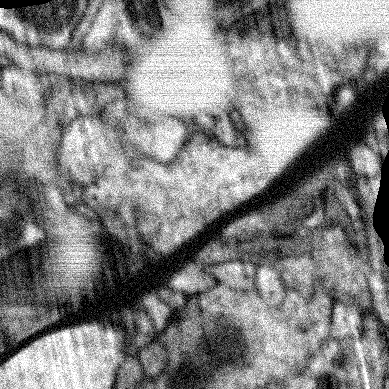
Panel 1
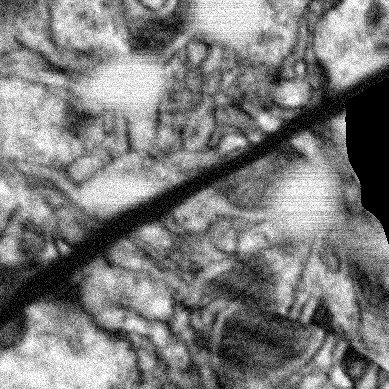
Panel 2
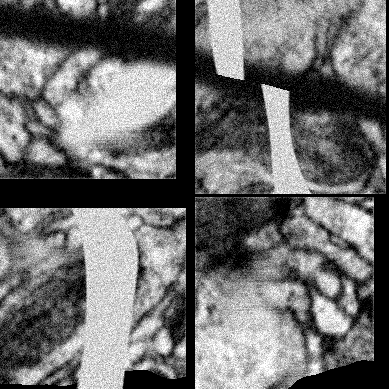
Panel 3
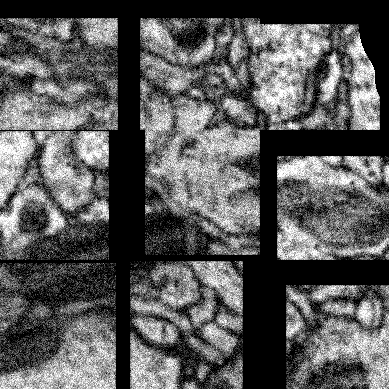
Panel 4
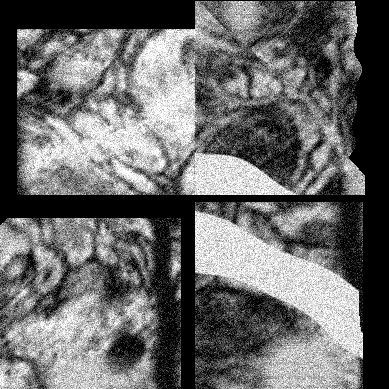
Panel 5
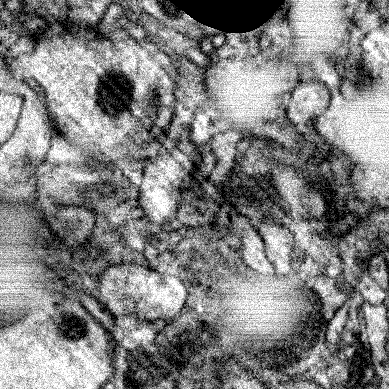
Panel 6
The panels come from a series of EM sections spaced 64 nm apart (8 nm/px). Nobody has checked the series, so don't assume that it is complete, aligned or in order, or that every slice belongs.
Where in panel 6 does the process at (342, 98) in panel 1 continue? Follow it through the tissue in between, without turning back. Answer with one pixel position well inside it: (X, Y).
(308, 102)

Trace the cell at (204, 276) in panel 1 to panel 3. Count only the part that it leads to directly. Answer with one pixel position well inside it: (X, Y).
(357, 226)

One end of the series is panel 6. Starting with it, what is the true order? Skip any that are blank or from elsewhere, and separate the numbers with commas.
6, 5, 2, 3, 4, 1

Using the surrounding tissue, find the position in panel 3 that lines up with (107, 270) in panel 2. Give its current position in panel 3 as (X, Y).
(279, 244)

